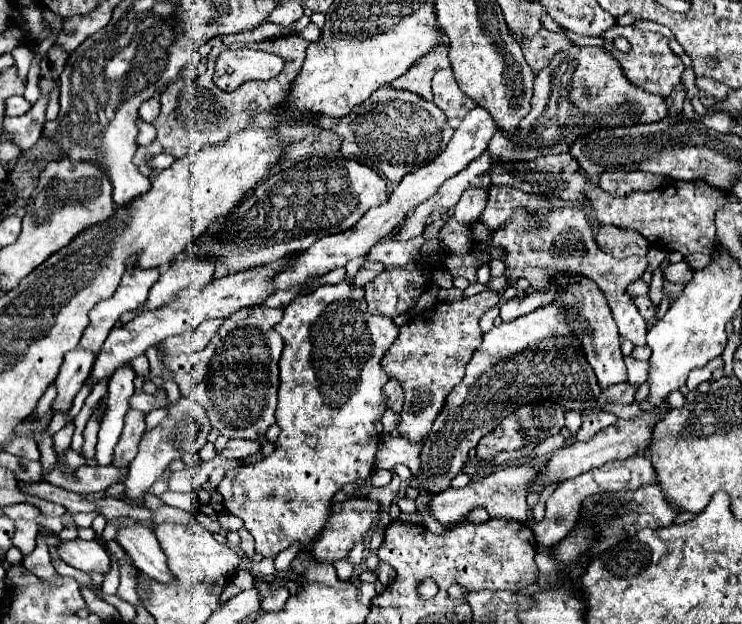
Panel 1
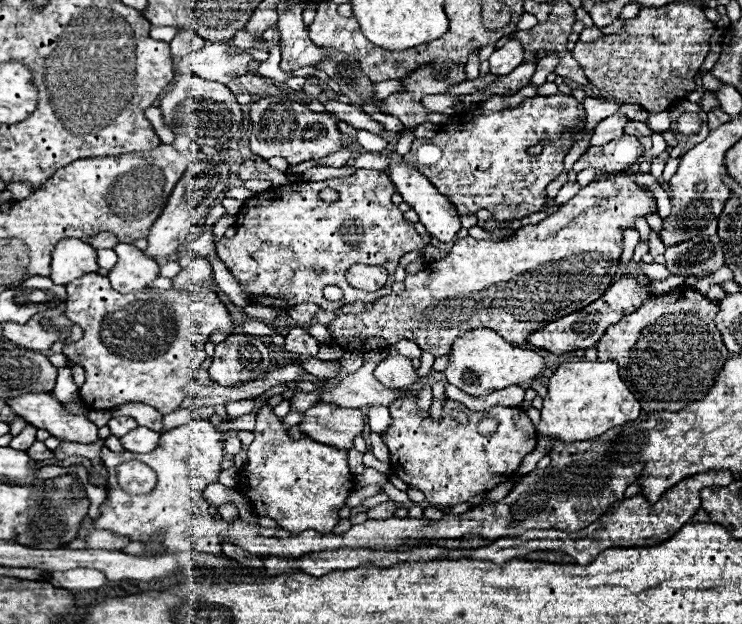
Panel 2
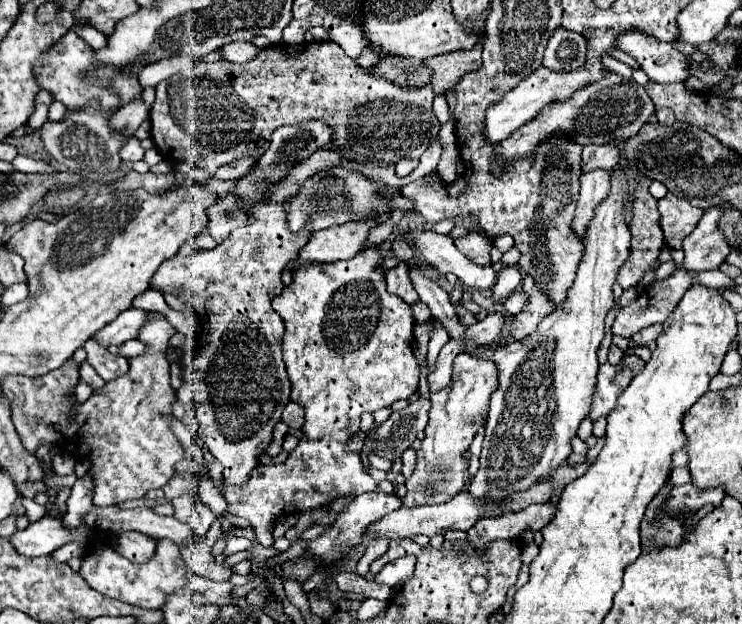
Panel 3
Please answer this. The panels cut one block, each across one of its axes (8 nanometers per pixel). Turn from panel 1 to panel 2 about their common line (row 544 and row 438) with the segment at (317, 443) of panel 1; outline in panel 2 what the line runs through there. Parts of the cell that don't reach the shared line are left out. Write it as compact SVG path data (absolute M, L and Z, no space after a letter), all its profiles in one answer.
M264 406L256 416L254 442L248 446L248 462L242 470L240 486L252 500L256 514L270 516L280 528L290 532L316 530L328 534L340 522L340 510L352 492L356 478L348 468L348 452L320 444L312 438L292 440L280 426L280 418Z

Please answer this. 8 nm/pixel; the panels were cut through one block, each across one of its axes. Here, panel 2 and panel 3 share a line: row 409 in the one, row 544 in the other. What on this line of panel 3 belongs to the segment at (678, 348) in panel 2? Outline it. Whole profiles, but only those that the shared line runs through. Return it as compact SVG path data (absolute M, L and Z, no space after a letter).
M666 482L662 490L654 496L654 500L648 504L648 510L642 520L642 554L648 554L652 550L660 548L676 548L682 542L686 542L688 534L694 530L694 524L688 526L688 520L694 516L694 512L680 512L678 516L672 516L664 510L664 502L668 500L668 490L672 490L674 484Z

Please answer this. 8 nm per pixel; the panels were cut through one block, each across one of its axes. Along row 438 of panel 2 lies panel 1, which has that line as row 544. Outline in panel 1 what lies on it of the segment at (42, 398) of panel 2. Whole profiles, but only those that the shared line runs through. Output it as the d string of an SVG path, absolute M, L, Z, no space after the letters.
M74 538L74 540L62 542L58 546L58 552L60 552L64 562L68 562L70 566L74 566L86 574L90 574L90 572L108 574L110 572L110 556L94 540L86 542L86 540Z

